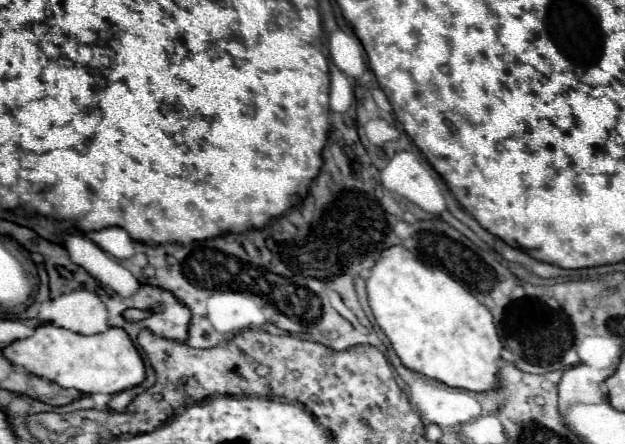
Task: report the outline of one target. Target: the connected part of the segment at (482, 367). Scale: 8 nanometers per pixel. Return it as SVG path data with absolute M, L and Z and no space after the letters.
M396 244L374 252L374 264L366 276L366 292L376 324L388 336L404 366L452 388L484 392L498 386L502 344L492 316L446 272L426 266L408 248Z

